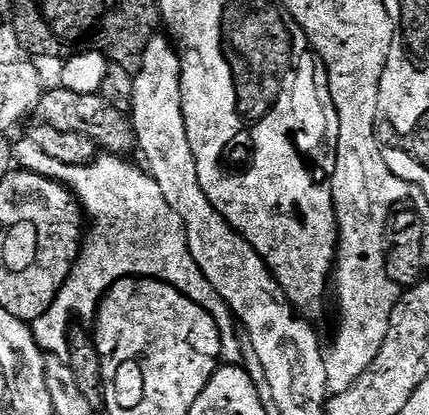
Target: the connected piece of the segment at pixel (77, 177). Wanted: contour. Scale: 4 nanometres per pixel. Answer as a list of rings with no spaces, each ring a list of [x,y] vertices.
[[[26,149],[23,153],[23,168],[61,183],[81,203],[88,220],[82,250],[78,252],[69,277],[56,293],[50,308],[33,320],[34,339],[47,356],[67,360],[72,324],[75,320],[84,321],[80,319],[93,320],[112,284],[121,279],[157,279],[160,283],[169,283],[213,317],[222,342],[222,359],[230,365],[241,364],[242,339],[236,320],[208,277],[204,277],[200,265],[196,265],[176,209],[168,205],[164,193],[160,193],[160,185],[156,185],[152,176],[141,166],[133,167],[126,162],[130,161],[102,153],[89,163],[64,165],[64,161],[52,161],[52,157],[33,149]]]

